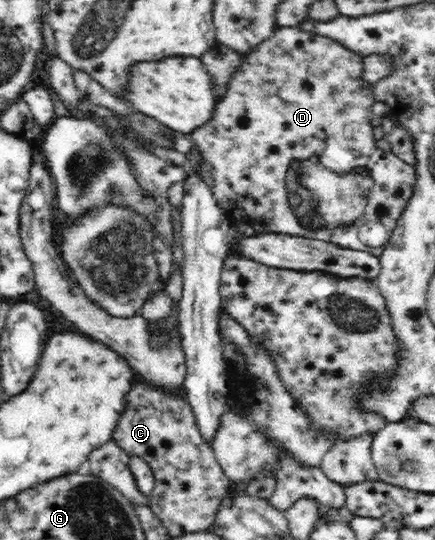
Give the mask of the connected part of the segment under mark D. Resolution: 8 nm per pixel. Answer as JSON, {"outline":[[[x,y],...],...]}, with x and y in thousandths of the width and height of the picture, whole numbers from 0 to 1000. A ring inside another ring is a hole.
{"outline":[[[692,44],[678,48],[639,46],[628,67],[611,70],[575,98],[568,119],[559,119],[549,133],[531,146],[522,178],[497,191],[485,206],[485,215],[444,244],[444,257],[467,283],[471,311],[480,315],[492,330],[487,357],[501,372],[501,380],[513,387],[515,398],[531,413],[568,415],[568,419],[579,419],[595,433],[694,437],[779,452],[779,456],[793,459],[841,461],[874,472],[890,459],[926,393],[933,391],[936,378],[952,367],[952,350],[961,339],[961,311],[952,304],[922,294],[917,287],[908,285],[908,280],[885,281],[867,270],[867,256],[862,256],[862,244],[857,244],[857,222],[864,217],[857,196],[867,193],[869,178],[862,176],[862,156],[839,146],[841,104],[832,96],[798,87],[795,81],[770,70],[697,52]],[[671,294],[683,294],[678,307],[674,307],[674,319],[683,324],[680,333],[694,344],[692,354],[685,356],[694,374],[680,383],[669,383],[662,376],[662,363],[669,356],[655,354],[653,337],[657,315]]]}

